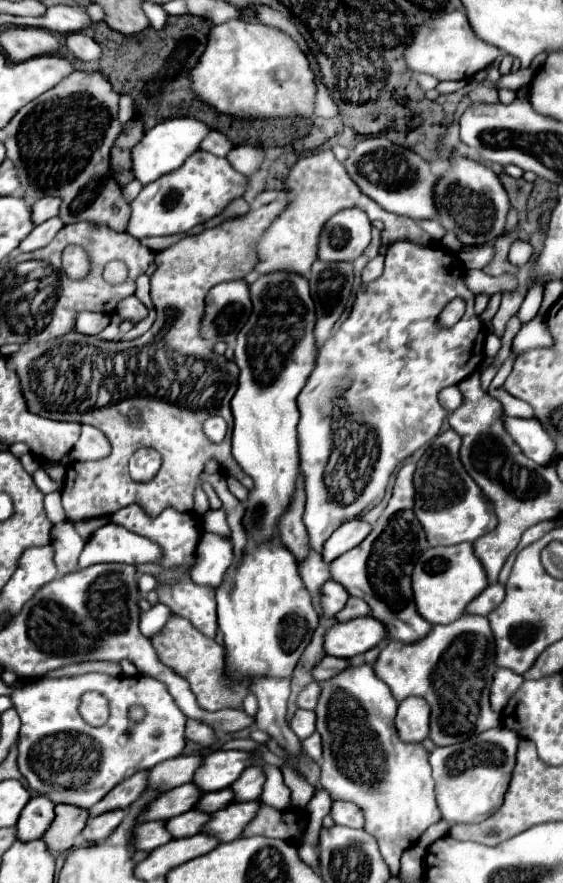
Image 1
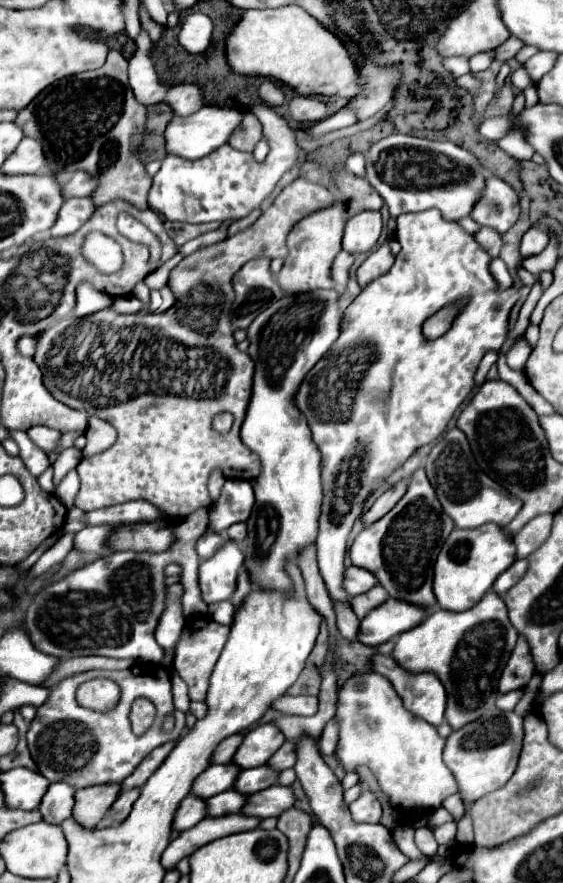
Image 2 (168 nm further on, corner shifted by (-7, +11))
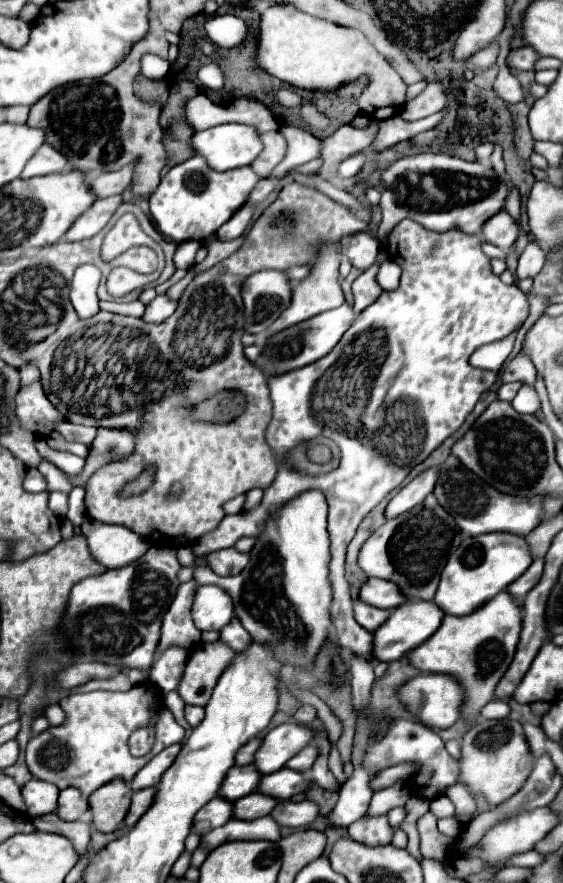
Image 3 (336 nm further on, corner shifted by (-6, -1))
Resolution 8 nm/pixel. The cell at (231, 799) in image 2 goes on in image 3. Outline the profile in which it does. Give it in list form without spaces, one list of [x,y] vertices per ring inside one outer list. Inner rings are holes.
[[[253,792],[235,802],[233,816],[239,820],[255,820],[255,818],[267,816],[277,804],[279,800],[275,800],[273,796],[267,796],[263,792]]]

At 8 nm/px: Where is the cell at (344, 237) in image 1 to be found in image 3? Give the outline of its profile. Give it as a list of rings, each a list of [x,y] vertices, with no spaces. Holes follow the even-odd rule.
[[[359,232],[353,236],[345,236],[341,240],[341,252],[351,260],[355,268],[363,272],[375,264],[379,254],[379,242],[371,234]]]

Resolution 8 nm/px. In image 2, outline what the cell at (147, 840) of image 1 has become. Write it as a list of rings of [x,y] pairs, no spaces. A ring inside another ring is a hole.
[[[186,796],[180,802],[180,808],[176,810],[176,816],[174,816],[174,822],[172,822],[172,830],[174,832],[188,830],[194,824],[198,824],[204,816],[206,816],[206,800],[194,798],[194,796]]]

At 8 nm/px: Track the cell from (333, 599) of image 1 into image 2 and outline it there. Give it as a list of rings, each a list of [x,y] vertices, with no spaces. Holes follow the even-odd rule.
[[[348,566],[346,572],[344,572],[344,590],[348,592],[348,596],[358,596],[358,594],[364,594],[368,592],[372,586],[376,586],[378,580],[366,572],[364,568],[358,568],[358,566]]]

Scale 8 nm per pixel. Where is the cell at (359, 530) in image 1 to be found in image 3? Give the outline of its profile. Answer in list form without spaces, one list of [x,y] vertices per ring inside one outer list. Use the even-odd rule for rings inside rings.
[[[439,466],[423,470],[419,476],[415,476],[407,486],[403,486],[387,504],[385,518],[395,518],[407,510],[411,510],[415,504],[421,504],[427,494],[433,492],[439,478]]]

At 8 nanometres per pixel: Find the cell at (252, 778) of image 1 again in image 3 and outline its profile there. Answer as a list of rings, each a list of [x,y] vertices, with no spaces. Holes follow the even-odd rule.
[[[307,746],[307,748],[303,748],[303,752],[299,752],[297,756],[293,756],[287,762],[287,768],[293,768],[297,772],[307,772],[307,770],[311,770],[313,762],[317,760],[317,756],[319,756],[317,748],[315,746]]]

